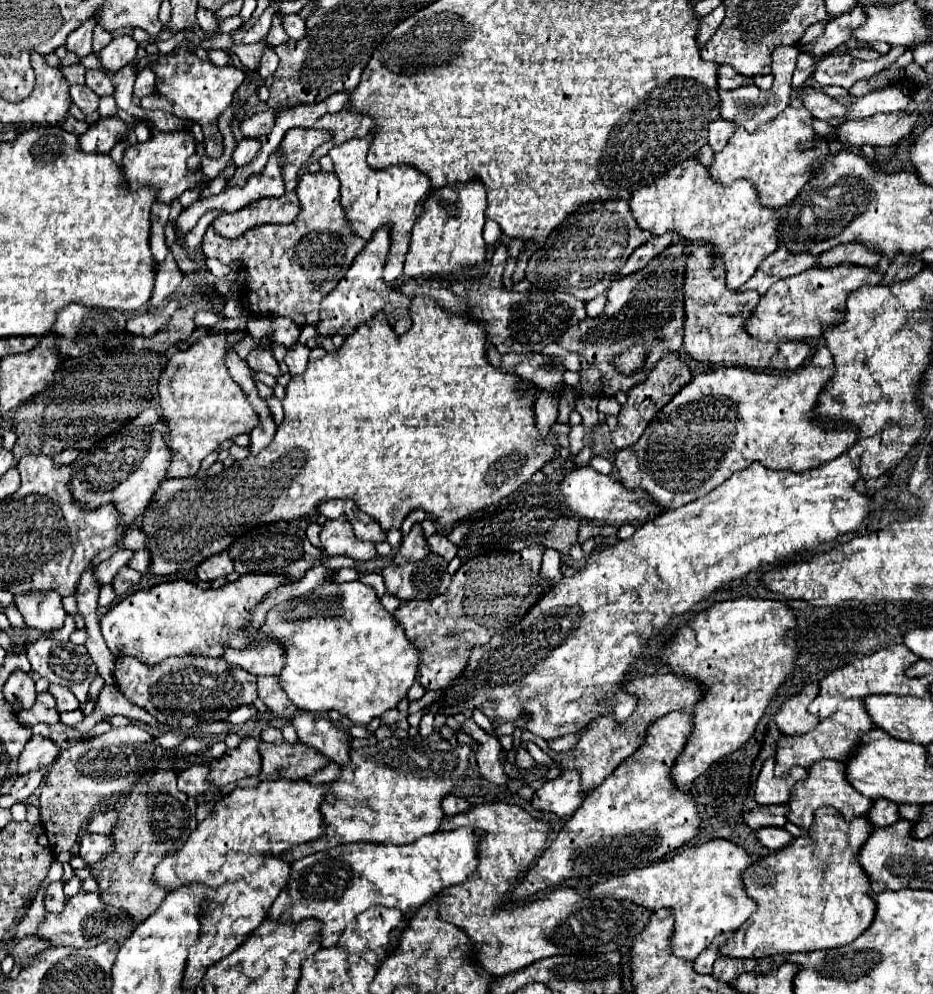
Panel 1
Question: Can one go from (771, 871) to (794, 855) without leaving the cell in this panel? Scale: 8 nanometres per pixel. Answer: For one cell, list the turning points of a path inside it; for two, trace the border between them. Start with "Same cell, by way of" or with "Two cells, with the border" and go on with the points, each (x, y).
Same cell, by way of (782, 864)

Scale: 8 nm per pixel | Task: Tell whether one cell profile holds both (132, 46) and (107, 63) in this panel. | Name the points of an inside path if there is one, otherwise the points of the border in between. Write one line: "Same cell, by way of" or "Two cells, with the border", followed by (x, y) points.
Same cell, by way of (113, 46), (107, 62)

